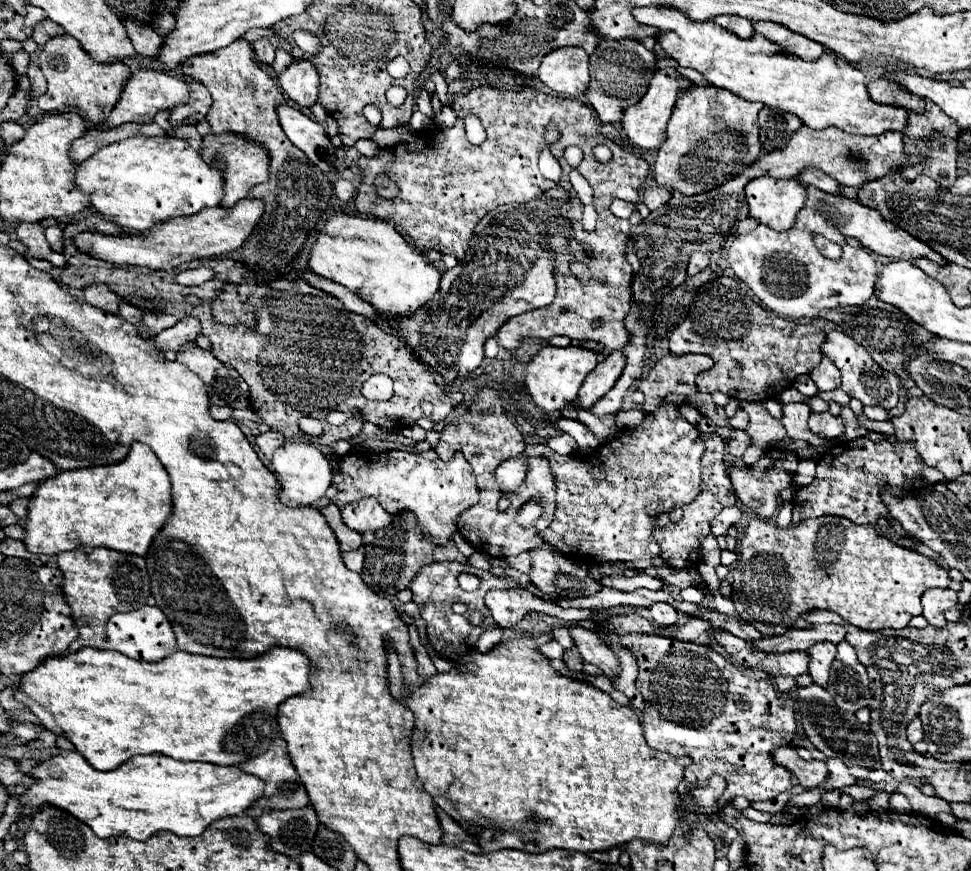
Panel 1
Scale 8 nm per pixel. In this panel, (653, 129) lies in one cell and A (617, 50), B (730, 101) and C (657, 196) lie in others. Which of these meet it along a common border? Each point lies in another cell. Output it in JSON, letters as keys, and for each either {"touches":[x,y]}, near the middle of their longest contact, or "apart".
{"A":{"touches":[633,105]},"B":{"touches":[666,128]},"C":"apart"}

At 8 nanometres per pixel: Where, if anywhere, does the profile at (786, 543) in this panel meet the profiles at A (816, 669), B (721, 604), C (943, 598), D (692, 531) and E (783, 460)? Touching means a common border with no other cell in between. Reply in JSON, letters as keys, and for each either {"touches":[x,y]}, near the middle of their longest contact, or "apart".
{"A":"apart","B":{"touches":[736,610]},"C":{"touches":[929,589]},"D":"apart","E":{"touches":[763,518]}}

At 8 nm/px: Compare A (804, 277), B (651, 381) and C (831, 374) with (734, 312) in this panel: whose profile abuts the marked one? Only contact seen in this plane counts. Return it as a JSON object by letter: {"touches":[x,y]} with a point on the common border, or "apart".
{"A":{"touches":[760,303]},"B":{"touches":[700,372]},"C":{"touches":[816,366]}}

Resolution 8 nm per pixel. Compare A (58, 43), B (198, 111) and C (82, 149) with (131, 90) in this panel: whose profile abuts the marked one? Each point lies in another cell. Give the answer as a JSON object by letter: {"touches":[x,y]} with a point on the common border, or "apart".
{"A":{"touches":[118,100]},"B":{"touches":[186,100]},"C":{"touches":[128,122]}}

